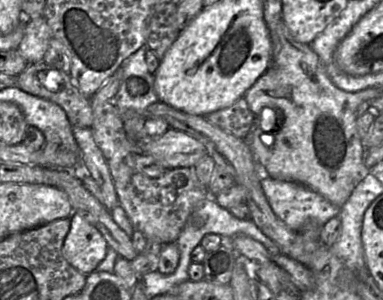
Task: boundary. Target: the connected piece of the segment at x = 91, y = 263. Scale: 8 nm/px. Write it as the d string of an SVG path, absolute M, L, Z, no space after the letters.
M79 211L71 213L71 226L63 243L62 254L71 266L88 275L104 260L109 246L85 216Z

